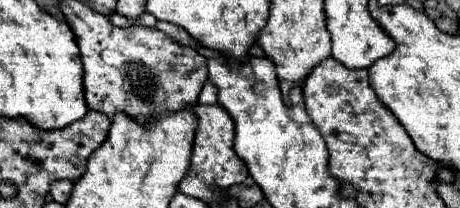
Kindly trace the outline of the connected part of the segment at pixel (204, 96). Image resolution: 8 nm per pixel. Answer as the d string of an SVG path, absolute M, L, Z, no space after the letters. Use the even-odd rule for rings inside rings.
M207 82L199 94L199 104L215 104L217 102L217 88Z

